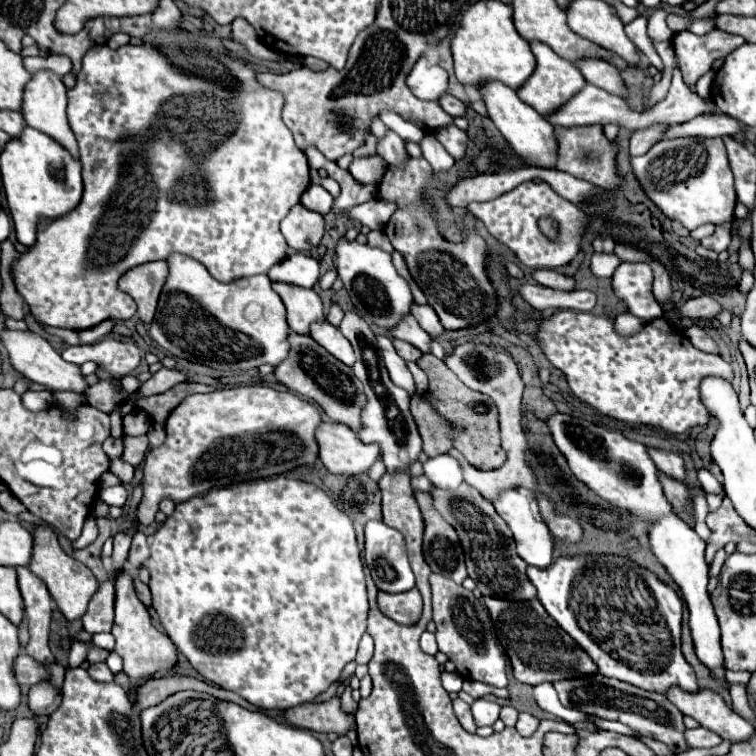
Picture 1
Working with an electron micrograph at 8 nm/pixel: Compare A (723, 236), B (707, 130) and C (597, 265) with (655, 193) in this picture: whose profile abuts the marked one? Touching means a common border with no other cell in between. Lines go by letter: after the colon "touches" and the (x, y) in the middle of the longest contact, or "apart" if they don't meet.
A: touches (724, 223)
B: touches (693, 136)
C: apart

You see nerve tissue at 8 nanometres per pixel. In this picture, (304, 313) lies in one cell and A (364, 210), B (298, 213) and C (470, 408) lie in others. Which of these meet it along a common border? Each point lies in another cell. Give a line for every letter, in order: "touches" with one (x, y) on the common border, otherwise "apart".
A: apart
B: apart
C: apart

